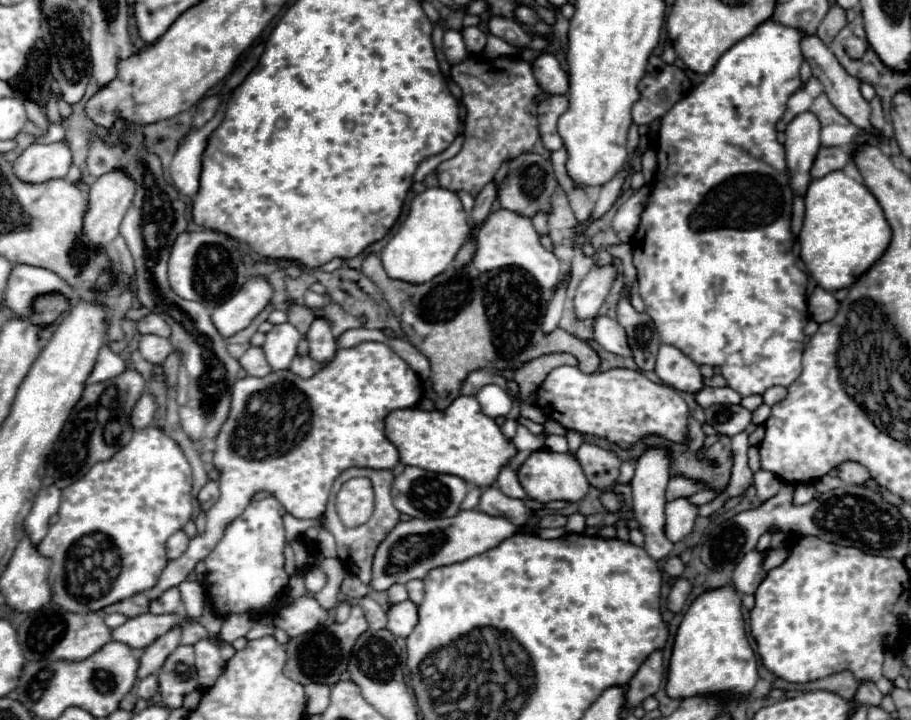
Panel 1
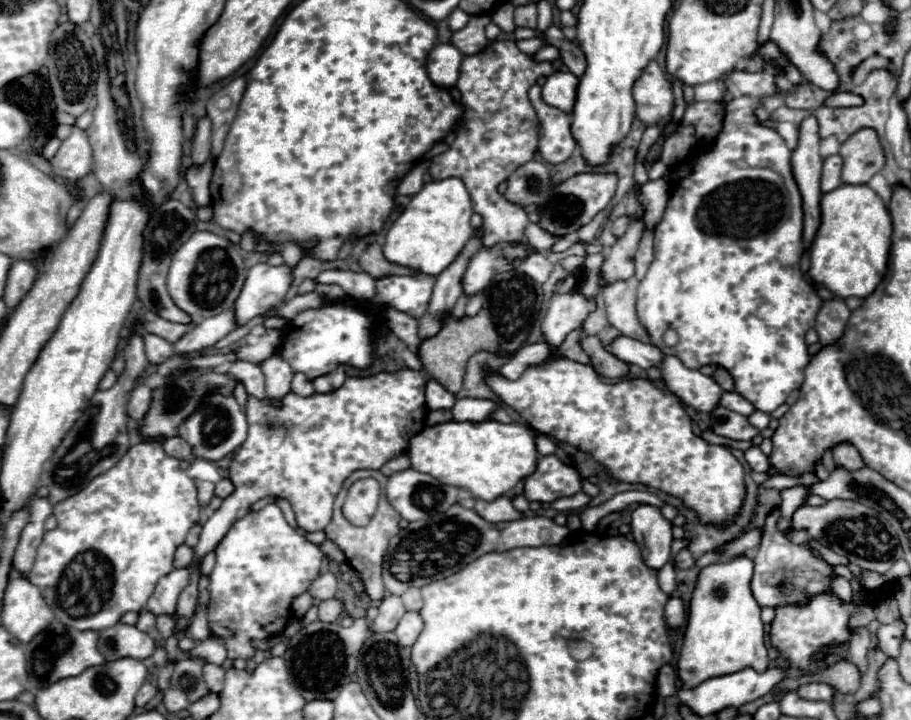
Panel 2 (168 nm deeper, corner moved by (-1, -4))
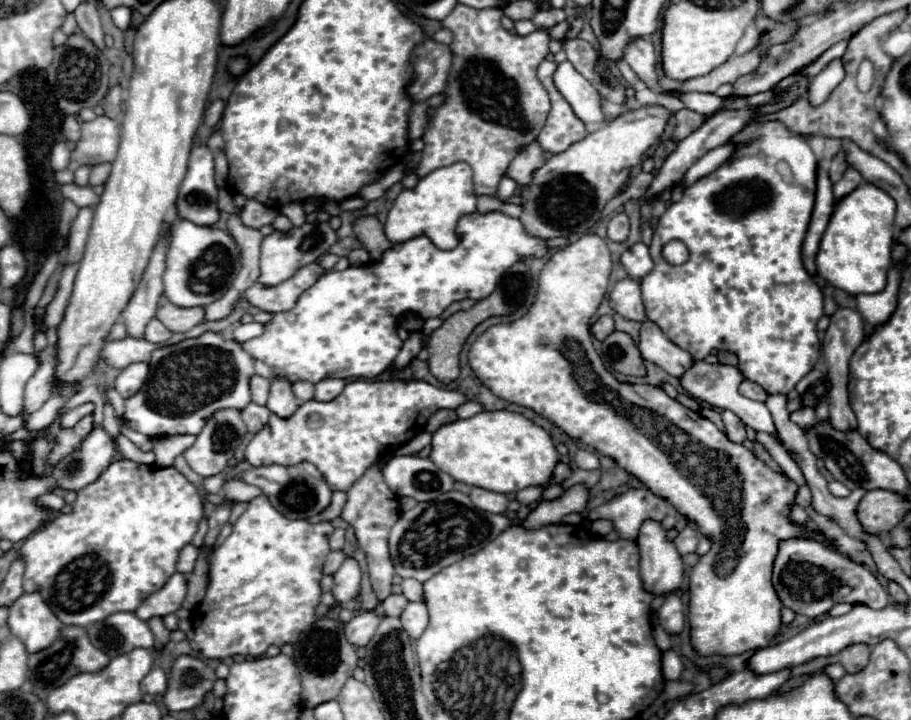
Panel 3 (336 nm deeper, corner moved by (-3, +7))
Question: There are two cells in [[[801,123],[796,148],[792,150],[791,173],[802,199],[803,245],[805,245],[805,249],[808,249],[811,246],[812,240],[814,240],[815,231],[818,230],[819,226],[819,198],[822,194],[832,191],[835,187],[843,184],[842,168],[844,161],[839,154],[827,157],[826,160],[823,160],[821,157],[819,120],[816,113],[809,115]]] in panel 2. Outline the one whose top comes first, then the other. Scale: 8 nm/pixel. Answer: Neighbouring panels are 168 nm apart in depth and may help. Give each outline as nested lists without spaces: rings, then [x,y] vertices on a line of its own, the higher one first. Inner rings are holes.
[[[813,113],[801,123],[796,148],[792,150],[791,173],[802,199],[803,245],[805,245],[805,249],[808,249],[811,246],[812,240],[814,240],[815,231],[818,230],[819,226],[819,198],[822,196],[820,177],[823,158],[820,155],[821,138],[819,134],[818,115]]]
[[[839,154],[827,157],[823,160],[822,172],[820,177],[820,188],[822,194],[834,190],[843,184],[842,181],[842,168],[844,161]]]

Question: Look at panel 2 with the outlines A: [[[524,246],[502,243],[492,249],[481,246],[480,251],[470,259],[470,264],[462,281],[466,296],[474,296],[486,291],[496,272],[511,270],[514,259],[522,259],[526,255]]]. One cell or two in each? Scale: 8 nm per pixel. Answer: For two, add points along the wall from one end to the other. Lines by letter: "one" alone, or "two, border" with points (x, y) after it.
A: one

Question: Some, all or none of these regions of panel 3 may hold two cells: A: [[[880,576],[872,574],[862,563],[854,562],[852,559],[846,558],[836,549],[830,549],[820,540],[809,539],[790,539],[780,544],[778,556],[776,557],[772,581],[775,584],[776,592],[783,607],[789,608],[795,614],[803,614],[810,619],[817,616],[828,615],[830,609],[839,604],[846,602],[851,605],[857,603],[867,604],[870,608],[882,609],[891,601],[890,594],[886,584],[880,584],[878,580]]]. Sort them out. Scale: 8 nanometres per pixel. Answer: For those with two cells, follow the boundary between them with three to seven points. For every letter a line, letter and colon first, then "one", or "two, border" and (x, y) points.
A: one

